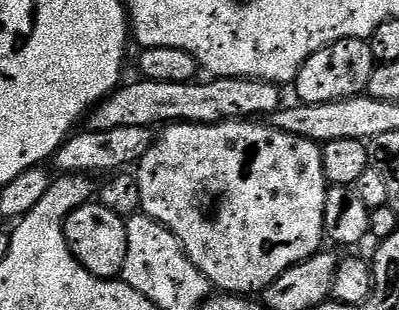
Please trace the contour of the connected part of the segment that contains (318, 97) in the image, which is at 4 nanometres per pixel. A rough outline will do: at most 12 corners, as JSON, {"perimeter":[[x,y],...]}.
{"perimeter":[[364,37],[311,55],[291,82],[302,105],[362,96],[378,62]]}

